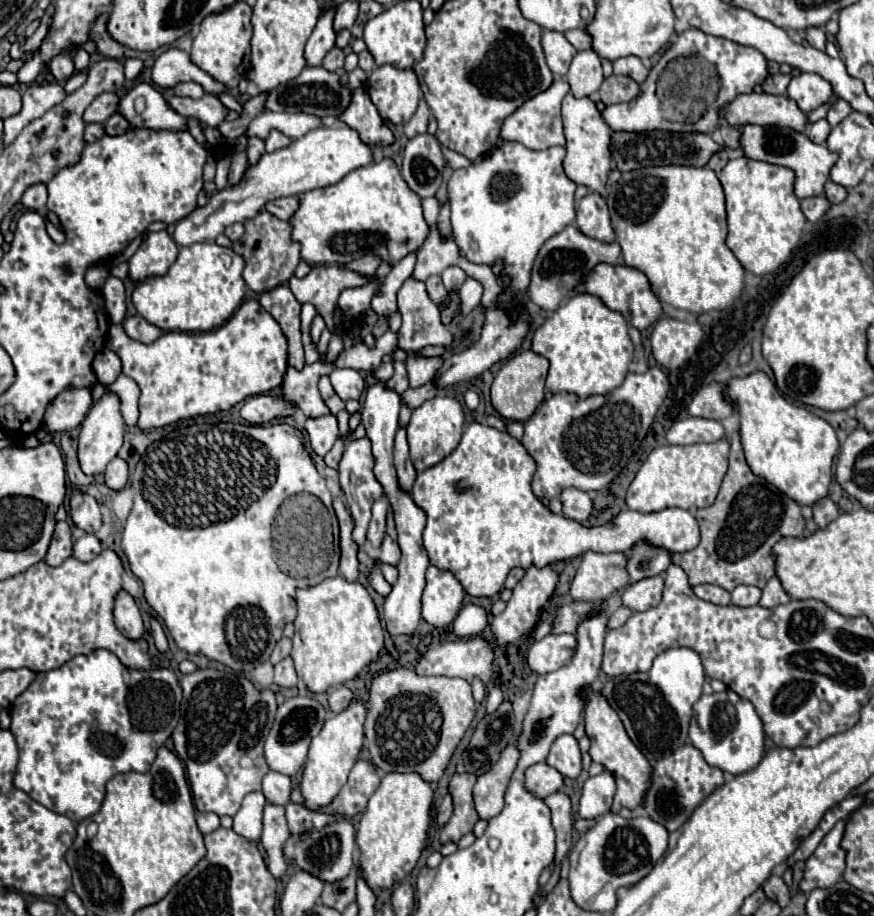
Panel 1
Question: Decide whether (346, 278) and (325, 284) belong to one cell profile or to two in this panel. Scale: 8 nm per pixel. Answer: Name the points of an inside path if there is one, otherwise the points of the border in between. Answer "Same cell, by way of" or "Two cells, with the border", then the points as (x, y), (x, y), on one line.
Same cell, by way of (336, 285)

